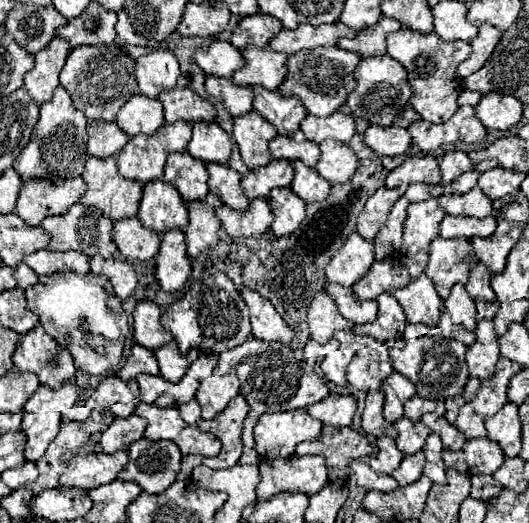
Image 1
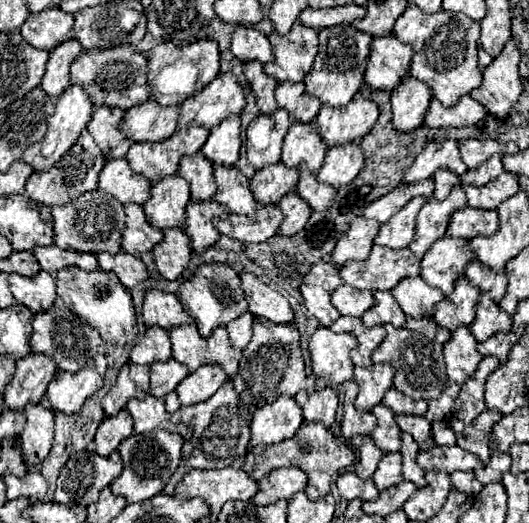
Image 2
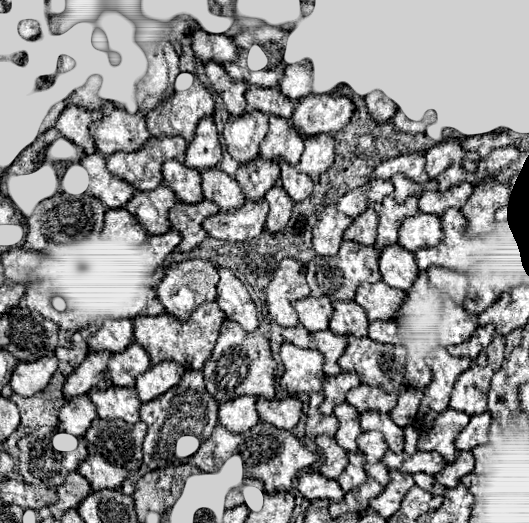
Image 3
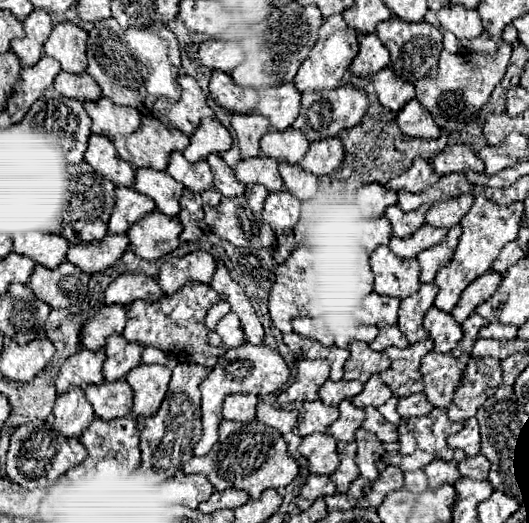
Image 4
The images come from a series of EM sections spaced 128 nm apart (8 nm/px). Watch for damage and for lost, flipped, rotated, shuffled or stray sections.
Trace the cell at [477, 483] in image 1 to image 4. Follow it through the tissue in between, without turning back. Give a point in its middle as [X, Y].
[416, 482]

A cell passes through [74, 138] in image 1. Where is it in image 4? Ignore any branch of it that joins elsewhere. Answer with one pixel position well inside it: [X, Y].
[34, 80]

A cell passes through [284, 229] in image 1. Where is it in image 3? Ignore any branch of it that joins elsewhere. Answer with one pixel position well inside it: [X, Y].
[280, 208]

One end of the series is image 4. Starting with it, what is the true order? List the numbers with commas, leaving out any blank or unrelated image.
4, 3, 2, 1

